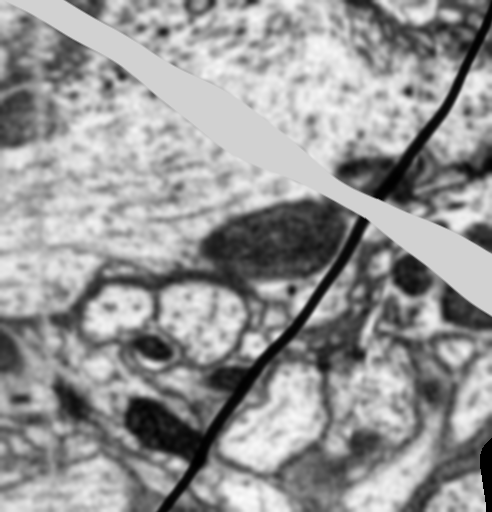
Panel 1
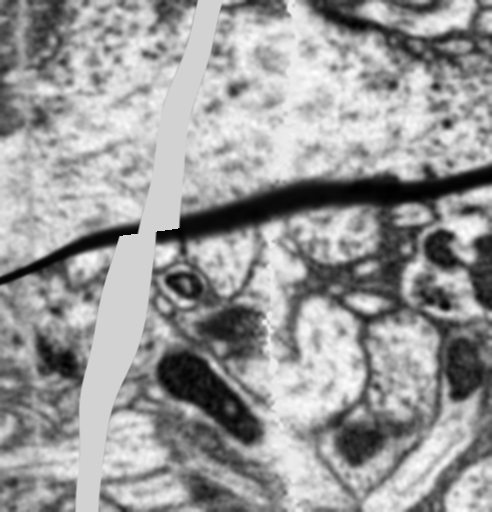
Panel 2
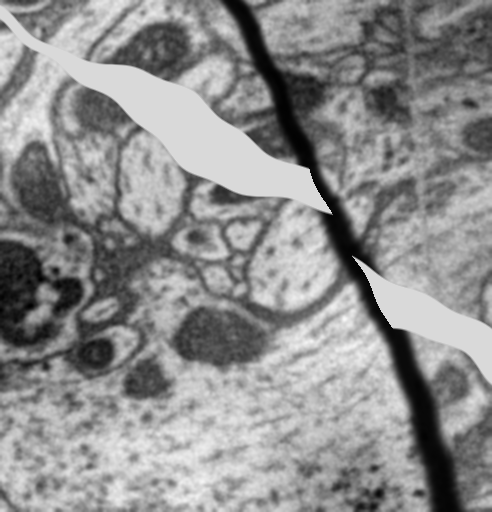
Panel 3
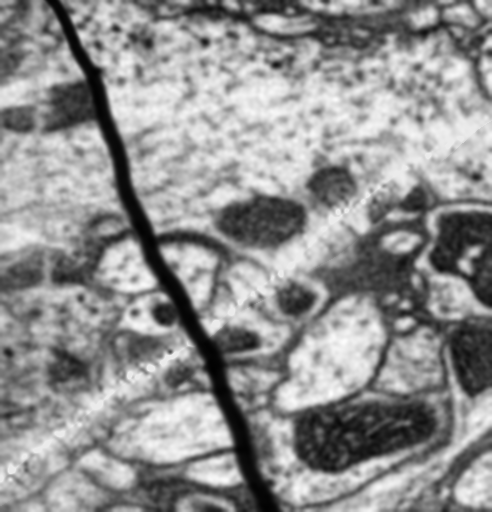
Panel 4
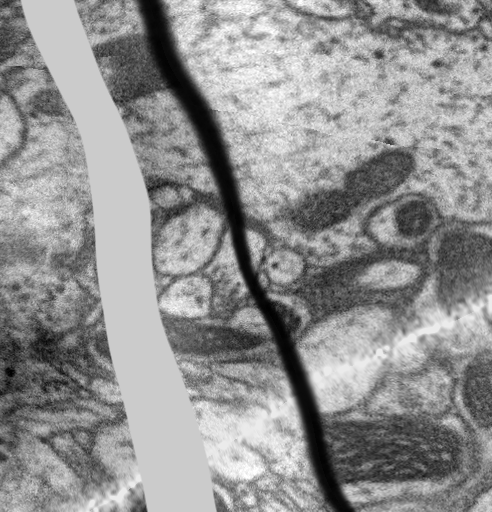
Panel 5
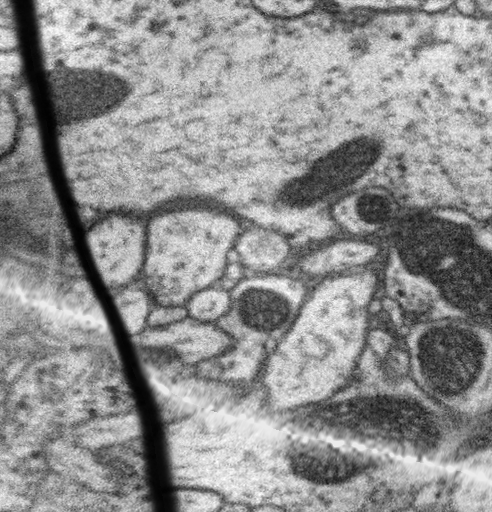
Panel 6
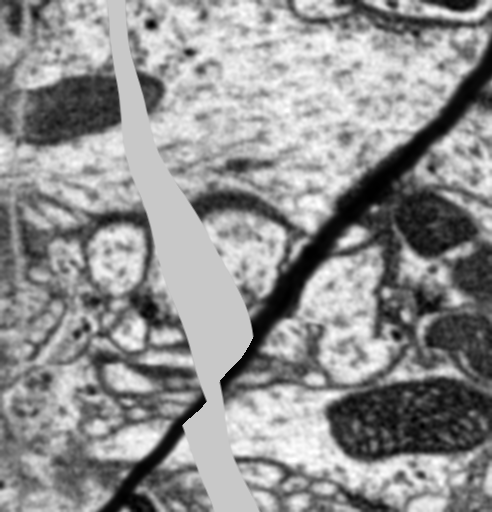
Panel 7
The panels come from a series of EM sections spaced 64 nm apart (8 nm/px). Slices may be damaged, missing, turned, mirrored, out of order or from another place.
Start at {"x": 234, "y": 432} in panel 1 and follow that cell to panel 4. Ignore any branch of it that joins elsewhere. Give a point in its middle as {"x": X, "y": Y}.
{"x": 338, "y": 354}

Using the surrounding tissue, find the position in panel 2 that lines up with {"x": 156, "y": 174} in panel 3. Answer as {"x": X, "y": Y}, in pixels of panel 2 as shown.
{"x": 323, "y": 355}

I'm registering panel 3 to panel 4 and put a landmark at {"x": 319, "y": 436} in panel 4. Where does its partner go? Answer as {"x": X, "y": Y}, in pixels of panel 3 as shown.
{"x": 171, "y": 52}

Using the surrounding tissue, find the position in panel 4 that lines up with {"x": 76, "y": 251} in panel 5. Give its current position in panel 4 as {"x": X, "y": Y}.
{"x": 76, "y": 261}

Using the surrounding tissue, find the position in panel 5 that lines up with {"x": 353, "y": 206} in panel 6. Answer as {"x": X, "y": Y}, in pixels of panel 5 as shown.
{"x": 388, "y": 217}

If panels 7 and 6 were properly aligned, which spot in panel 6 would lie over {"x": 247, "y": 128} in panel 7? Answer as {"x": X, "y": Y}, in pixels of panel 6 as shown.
{"x": 212, "y": 124}

